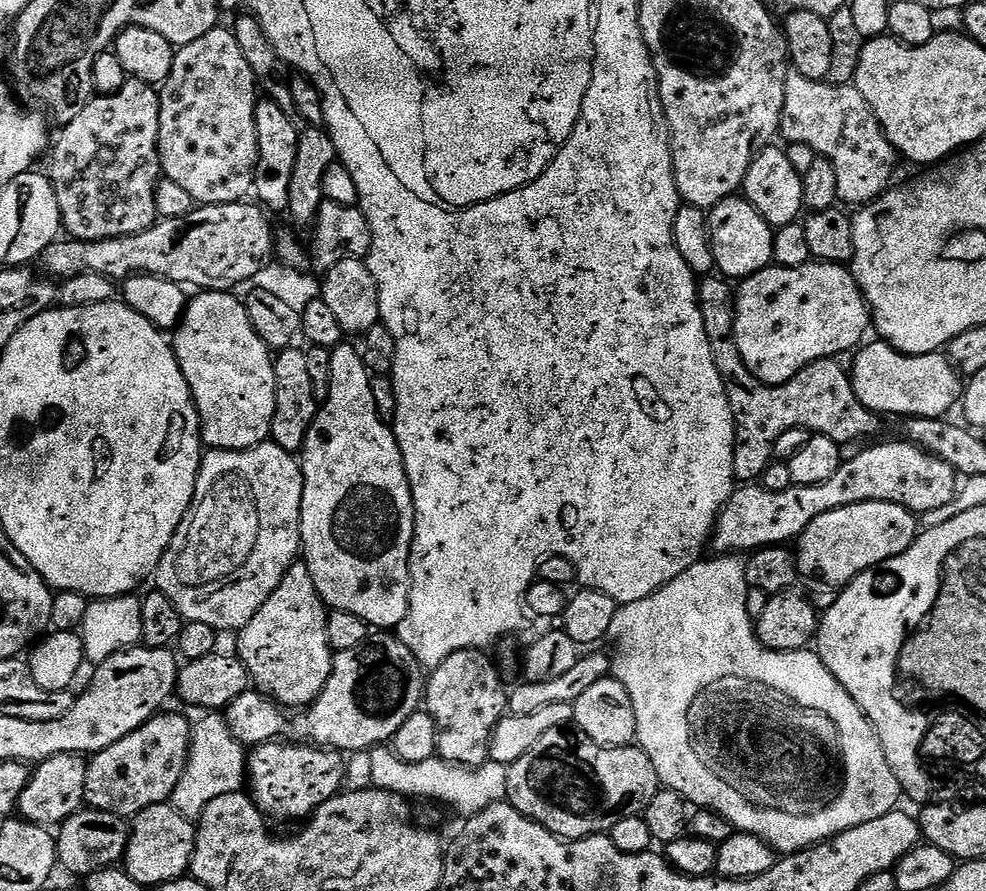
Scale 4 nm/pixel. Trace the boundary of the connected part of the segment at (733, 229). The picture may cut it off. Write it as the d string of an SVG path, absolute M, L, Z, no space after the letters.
M743 195L728 196L711 209L708 232L712 235L715 271L729 281L744 280L773 263L775 231Z

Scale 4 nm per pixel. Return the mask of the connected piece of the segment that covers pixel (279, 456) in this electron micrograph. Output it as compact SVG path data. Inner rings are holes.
M265 442L240 452L208 450L203 453L192 506L178 526L162 562L154 573L154 584L174 602L185 621L206 622L221 633L239 630L262 610L266 598L278 590L278 582L301 555L300 515L304 493L304 469L293 453Z

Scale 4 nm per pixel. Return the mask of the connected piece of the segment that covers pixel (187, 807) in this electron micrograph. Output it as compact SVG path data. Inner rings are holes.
M204 714L201 716L204 717L200 721L198 719L195 721L192 730L192 745L186 762L186 770L182 774L178 786L174 786L174 794L170 801L172 807L189 818L198 818L202 814L202 810L206 810L206 806L210 806L210 802L214 802L214 798L222 798L222 794L234 794L241 791L246 784L246 749L244 745L236 741L234 734L230 734L230 726L226 726L223 715Z

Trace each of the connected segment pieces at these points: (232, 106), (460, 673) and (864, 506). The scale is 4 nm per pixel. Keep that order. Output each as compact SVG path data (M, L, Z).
M218 26L177 51L174 66L159 89L160 171L167 179L178 182L197 205L239 204L253 195L258 166L258 130L254 122L256 88L258 81L254 70L250 70L250 62L246 62L231 27Z
M479 648L458 650L454 654L450 654L450 658L446 658L446 662L442 662L427 673L424 685L426 710L438 726L437 753L441 760L457 764L463 768L477 768L488 763L490 738L494 734L498 722L508 712L509 689L506 687L506 681L500 676L497 661L488 655L487 651Z
M862 502L854 506L846 506L838 510L830 510L822 514L822 518L814 518L810 526L795 541L794 564L799 568L801 577L821 580L835 590L843 589L851 580L858 578L866 570L886 562L891 556L902 554L916 540L918 535L918 516L908 508L890 502Z

